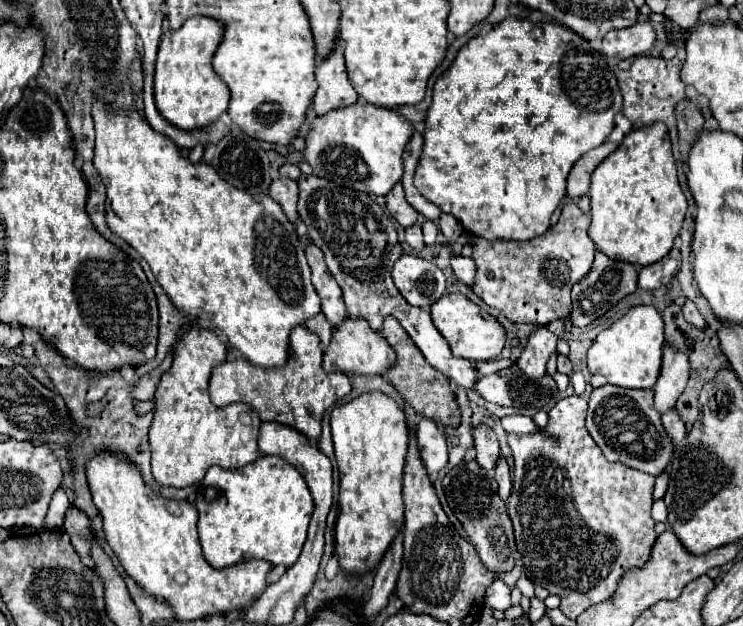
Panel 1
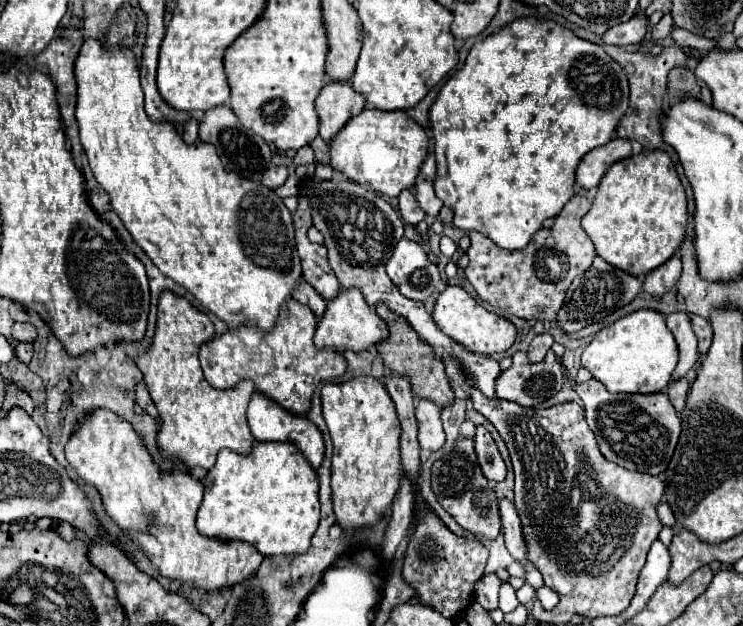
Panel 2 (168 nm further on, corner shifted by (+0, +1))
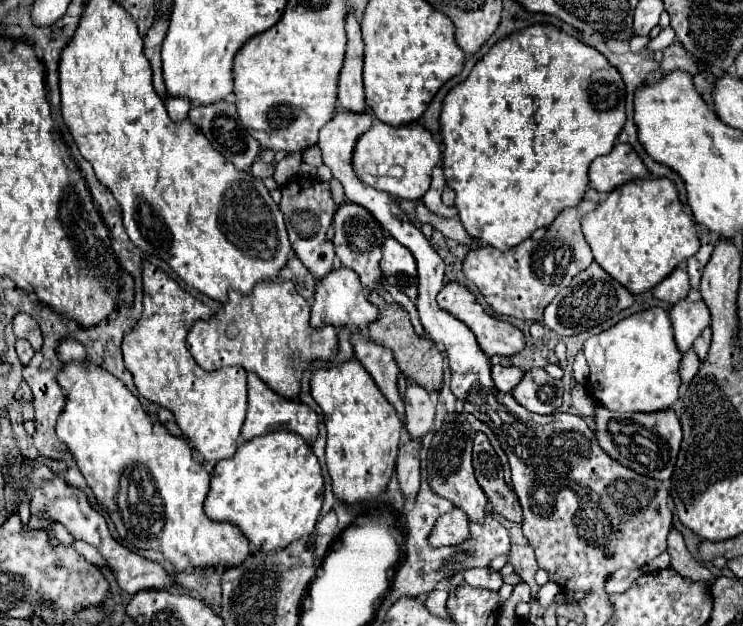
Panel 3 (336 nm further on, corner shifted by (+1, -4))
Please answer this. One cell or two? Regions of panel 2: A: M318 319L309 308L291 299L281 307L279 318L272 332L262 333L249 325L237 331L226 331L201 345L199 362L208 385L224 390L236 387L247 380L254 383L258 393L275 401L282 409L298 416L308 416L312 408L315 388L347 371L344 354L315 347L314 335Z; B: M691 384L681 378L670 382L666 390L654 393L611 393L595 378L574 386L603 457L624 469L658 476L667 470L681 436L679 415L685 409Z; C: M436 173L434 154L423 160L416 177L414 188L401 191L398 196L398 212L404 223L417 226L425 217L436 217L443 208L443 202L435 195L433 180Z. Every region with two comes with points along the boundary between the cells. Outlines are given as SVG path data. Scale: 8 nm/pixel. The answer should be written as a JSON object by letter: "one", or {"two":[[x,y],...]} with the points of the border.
{"A":"one","B":{"two":[[666,390],[668,401],[679,414]]},"C":{"two":[[413,189],[415,200],[425,216]]}}

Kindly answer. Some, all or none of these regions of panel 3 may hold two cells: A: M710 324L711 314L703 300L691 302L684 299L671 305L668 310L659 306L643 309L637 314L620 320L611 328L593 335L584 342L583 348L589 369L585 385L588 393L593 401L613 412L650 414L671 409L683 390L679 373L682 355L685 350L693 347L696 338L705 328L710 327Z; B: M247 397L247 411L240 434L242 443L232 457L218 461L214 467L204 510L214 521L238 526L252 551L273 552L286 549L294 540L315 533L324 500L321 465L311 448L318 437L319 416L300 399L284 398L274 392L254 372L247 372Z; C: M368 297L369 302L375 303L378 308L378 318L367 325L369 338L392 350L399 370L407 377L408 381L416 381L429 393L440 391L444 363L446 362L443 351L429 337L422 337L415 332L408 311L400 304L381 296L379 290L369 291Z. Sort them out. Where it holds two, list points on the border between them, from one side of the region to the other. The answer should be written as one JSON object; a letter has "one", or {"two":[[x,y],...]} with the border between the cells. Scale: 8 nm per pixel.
{"A":{"two":[[668,310],[673,338],[677,348],[682,353]]},"B":{"two":[[242,441],[268,431],[287,428],[299,434],[310,445]]},"C":"one"}

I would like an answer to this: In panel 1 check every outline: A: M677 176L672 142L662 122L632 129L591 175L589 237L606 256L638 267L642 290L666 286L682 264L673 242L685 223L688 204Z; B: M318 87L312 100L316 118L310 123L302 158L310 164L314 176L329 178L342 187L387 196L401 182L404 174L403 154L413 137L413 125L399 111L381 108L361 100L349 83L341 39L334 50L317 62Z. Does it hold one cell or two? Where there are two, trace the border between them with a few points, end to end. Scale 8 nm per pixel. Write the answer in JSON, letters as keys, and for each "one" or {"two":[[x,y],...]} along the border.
{"A":{"two":[[673,248],[661,259],[639,268]]},"B":{"two":[[360,100],[350,105],[327,110],[316,116]]}}

